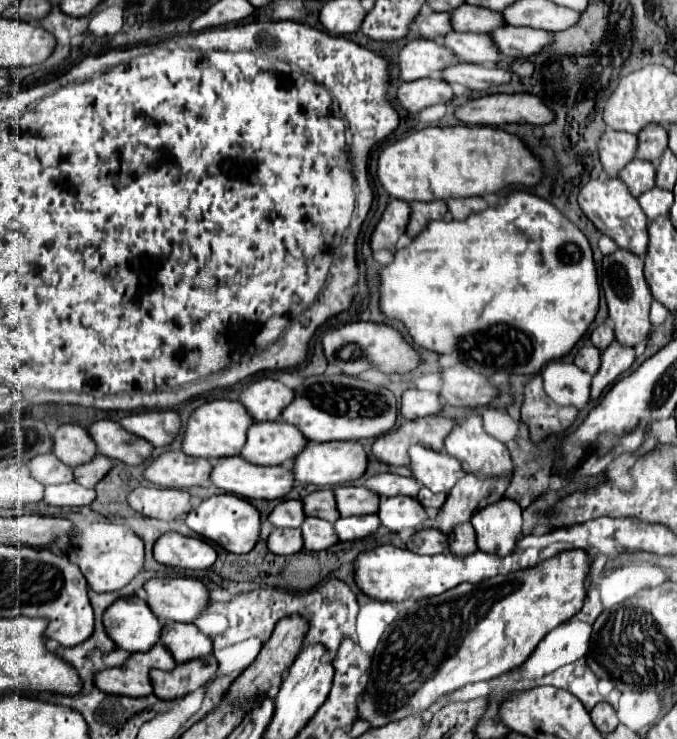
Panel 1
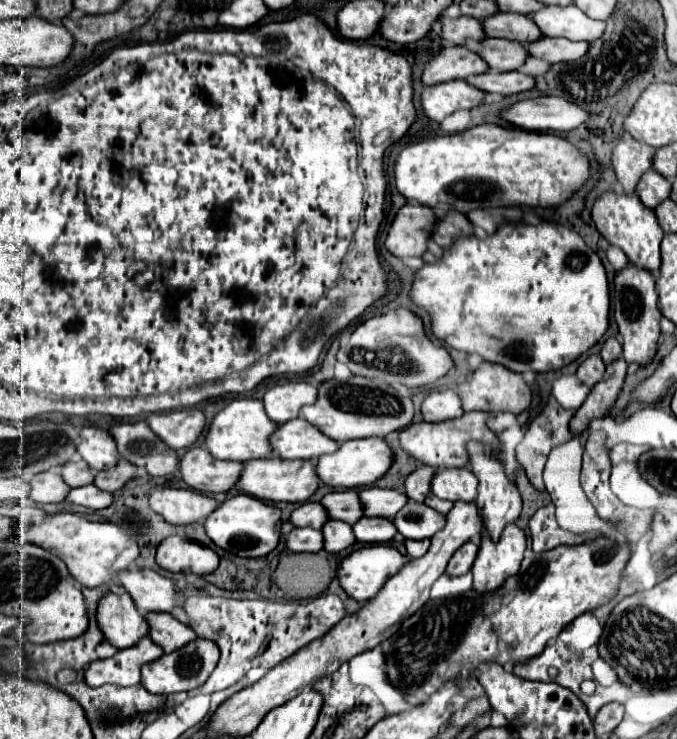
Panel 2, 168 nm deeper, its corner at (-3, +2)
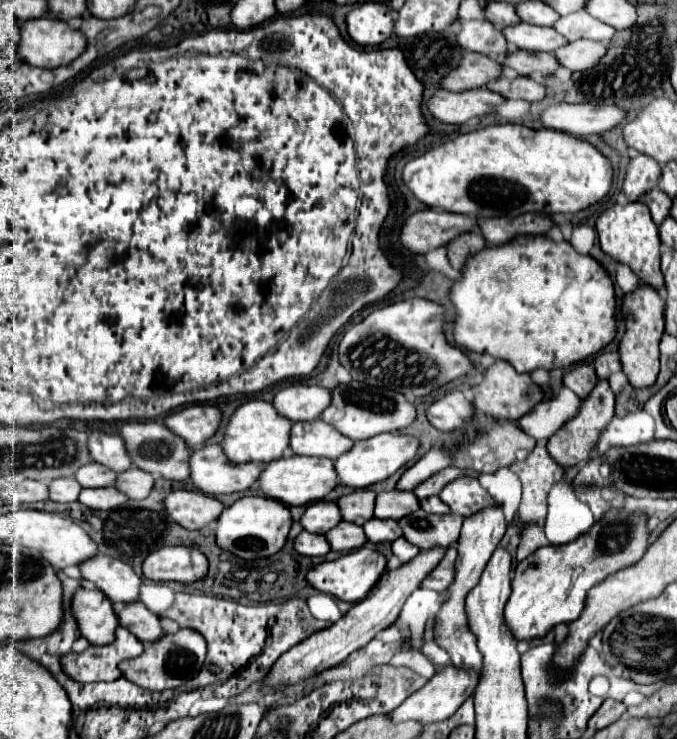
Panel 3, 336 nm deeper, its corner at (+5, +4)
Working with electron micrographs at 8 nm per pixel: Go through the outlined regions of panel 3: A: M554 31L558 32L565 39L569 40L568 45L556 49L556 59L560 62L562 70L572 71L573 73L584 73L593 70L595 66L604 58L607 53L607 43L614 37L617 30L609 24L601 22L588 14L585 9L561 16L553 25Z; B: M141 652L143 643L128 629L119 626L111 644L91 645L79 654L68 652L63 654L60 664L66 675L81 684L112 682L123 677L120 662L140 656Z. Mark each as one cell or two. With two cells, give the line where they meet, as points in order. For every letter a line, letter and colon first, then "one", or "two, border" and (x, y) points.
A: two, border (569, 42), (575, 39), (587, 38), (606, 43)
B: one

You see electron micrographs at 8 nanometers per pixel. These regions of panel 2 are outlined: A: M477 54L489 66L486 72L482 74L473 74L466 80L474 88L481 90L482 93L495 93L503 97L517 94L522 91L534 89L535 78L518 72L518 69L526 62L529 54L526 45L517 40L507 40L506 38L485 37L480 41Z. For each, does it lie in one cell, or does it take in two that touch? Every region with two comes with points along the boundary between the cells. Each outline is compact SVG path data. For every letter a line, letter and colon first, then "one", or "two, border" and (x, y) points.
A: two, border (489, 69), (496, 69), (498, 71), (517, 70)

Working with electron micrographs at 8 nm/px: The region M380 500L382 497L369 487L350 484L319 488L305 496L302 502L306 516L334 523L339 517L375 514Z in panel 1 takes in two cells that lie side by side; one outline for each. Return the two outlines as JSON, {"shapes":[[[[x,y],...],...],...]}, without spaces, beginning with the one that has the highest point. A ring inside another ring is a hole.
{"shapes":[[[[352,484],[334,488],[334,494],[340,517],[375,514],[382,500],[382,497],[369,490],[369,487]]],[[[332,487],[319,488],[305,496],[302,502],[306,516],[313,516],[332,523],[340,517],[334,488]]]]}

